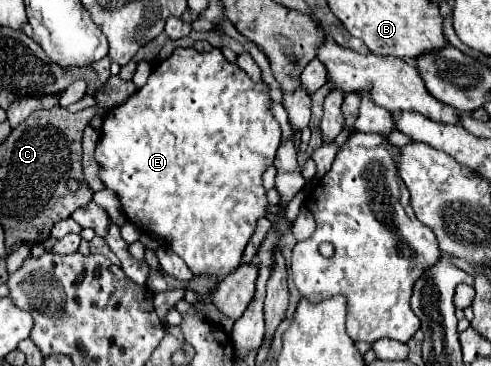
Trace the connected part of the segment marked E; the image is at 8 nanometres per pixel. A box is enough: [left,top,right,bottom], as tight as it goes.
[95,47,281,277]

